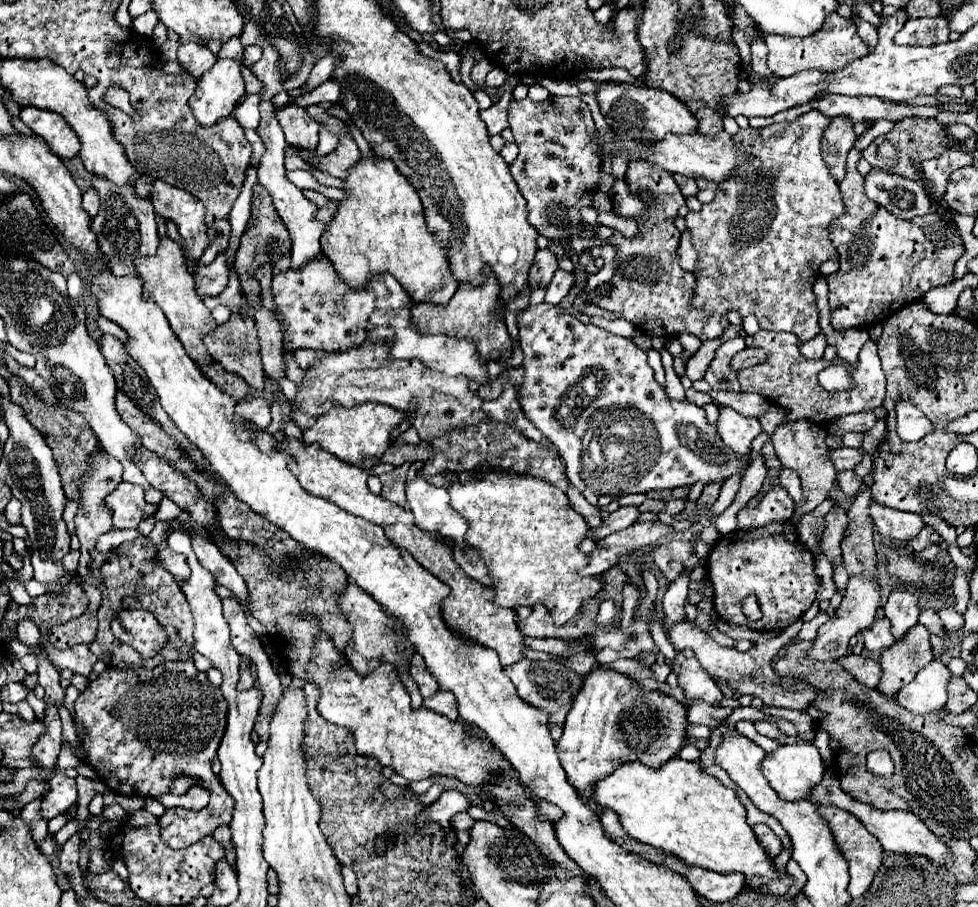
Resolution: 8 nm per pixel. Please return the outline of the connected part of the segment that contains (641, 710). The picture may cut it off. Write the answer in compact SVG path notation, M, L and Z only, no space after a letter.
M593 669L577 693L571 711L567 713L565 725L563 725L563 735L557 741L557 755L559 761L567 773L567 779L575 789L579 789L581 795L589 795L593 789L593 783L607 777L619 761L631 761L633 755L637 755L637 761L649 765L649 767L659 767L683 747L683 735L687 727L687 709L679 705L673 697L659 693L659 691L643 691L637 681L611 671L611 669Z

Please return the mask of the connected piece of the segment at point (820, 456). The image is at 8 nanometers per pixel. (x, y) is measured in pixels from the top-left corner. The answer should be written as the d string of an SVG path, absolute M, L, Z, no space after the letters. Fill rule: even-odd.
M787 421L775 427L771 435L771 443L775 447L775 453L779 461L785 467L791 467L799 473L801 485L803 485L803 499L799 507L795 509L795 519L799 521L805 513L813 511L825 497L829 497L829 491L835 483L835 467L827 459L827 445L825 445L825 429L821 425L811 425L811 421Z

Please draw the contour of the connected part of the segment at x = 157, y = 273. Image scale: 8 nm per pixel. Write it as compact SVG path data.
M167 235L159 239L159 249L155 253L155 257L147 257L143 261L135 261L137 263L137 273L139 277L143 277L145 281L145 291L143 295L149 299L153 299L161 311L165 313L173 333L179 337L179 341L183 343L183 347L187 349L189 357L199 365L207 365L209 361L209 355L207 355L207 349L201 341L201 337L205 333L211 333L217 323L215 319L211 317L211 311L203 305L203 301L197 297L195 293L195 283L193 283L193 277L191 273L187 273L187 263L185 263L185 257L183 257L183 249L179 243L175 243L173 239L169 239Z

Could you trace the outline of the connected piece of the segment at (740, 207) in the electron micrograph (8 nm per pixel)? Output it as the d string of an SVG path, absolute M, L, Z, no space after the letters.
M809 111L791 123L773 123L761 129L747 127L735 135L735 145L747 153L747 161L727 181L717 183L711 203L703 205L701 211L689 211L685 217L691 243L699 257L697 269L693 271L697 287L691 297L691 307L707 315L727 315L729 311L737 311L741 317L755 315L761 329L791 331L801 341L809 341L821 333L813 283L819 277L819 265L823 261L839 261L827 227L845 211L837 181L821 157L821 137L829 121L831 117Z

